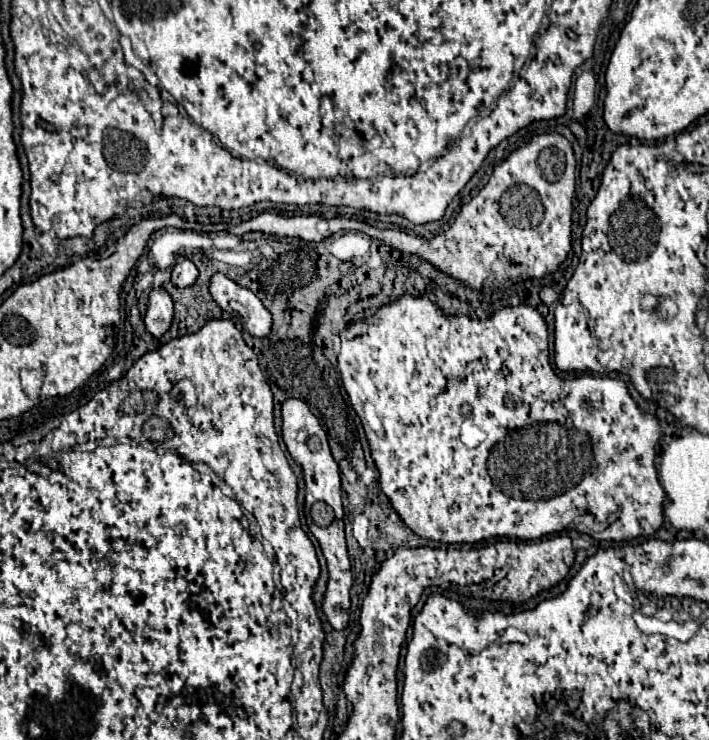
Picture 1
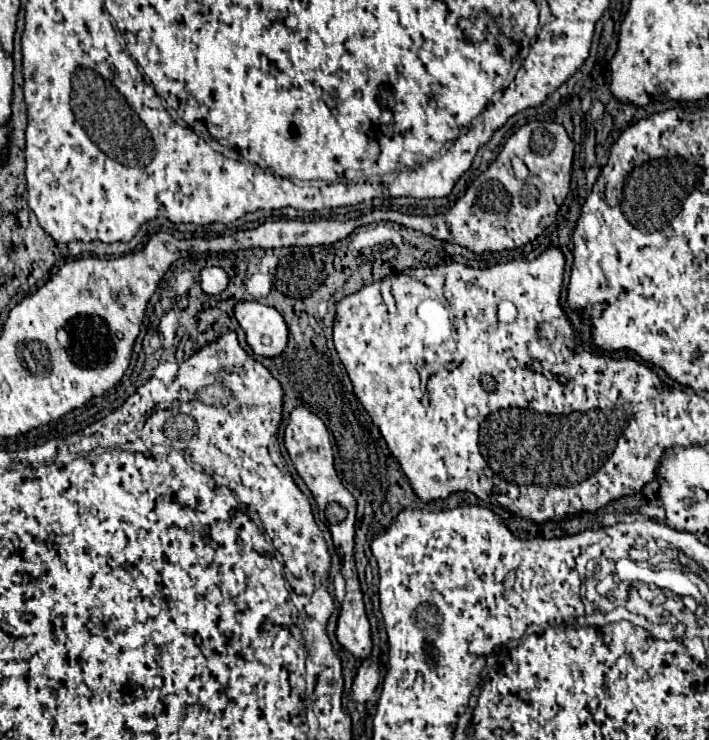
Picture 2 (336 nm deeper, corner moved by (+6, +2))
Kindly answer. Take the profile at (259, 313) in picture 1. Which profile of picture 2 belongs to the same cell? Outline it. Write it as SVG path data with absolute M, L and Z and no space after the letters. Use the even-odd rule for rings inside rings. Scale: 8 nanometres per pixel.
M252 300L240 302L234 312L256 354L276 358L284 352L288 344L288 328L276 308Z

